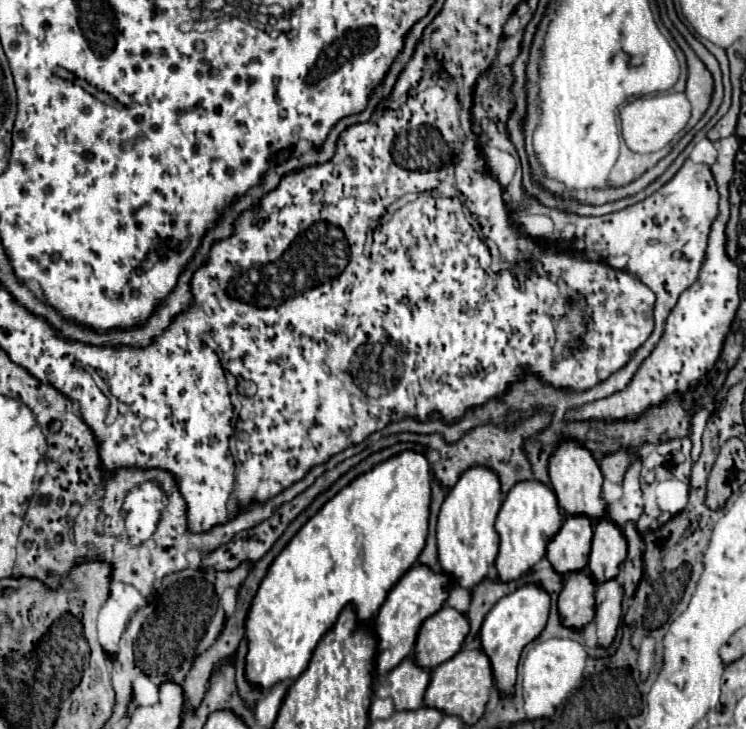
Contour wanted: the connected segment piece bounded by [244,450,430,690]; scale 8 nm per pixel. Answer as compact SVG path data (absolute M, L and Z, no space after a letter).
M402 452L378 466L374 466L370 472L358 476L354 482L350 482L346 488L342 488L332 500L328 500L324 504L322 510L318 510L302 528L300 532L286 544L286 548L278 554L278 558L272 562L266 578L262 580L260 588L258 588L258 594L256 594L256 600L252 602L252 608L248 612L248 620L246 620L246 640L248 640L248 652L246 652L246 666L244 666L244 676L246 680L254 686L254 688L260 688L260 690L272 690L276 688L276 684L282 684L282 682L288 682L288 680L296 680L306 668L308 668L308 662L312 658L312 652L316 648L316 644L324 638L324 634L336 624L338 620L338 614L346 608L346 606L352 606L356 616L358 616L358 622L364 624L368 620L372 620L376 616L376 612L380 610L380 606L384 604L388 592L392 590L392 586L408 572L408 568L412 568L416 562L418 562L418 556L424 548L424 542L426 542L426 532L428 532L428 514L430 514L430 464L426 460L424 454L418 454L418 452Z

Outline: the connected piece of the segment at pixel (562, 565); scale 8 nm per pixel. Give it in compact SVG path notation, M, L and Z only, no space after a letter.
M566 516L562 528L548 544L546 558L560 576L580 572L588 566L590 544L592 520L586 516Z

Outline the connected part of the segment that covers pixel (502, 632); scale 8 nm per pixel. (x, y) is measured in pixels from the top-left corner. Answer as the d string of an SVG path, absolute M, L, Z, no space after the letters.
M536 584L522 586L510 596L504 596L502 600L496 602L496 606L488 612L488 616L482 622L480 628L480 642L482 642L482 652L488 656L492 664L492 674L494 682L500 694L504 696L514 696L514 686L516 686L516 668L520 654L524 646L534 642L540 632L546 626L548 620L548 610L550 610L550 596Z

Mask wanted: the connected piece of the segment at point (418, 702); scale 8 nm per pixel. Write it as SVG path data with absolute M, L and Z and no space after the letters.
M404 658L390 670L384 682L376 688L378 698L390 698L396 710L418 710L424 706L424 692L430 682L430 672L418 668L412 658Z

